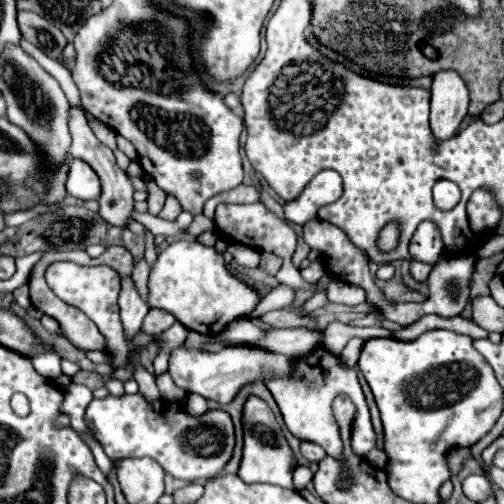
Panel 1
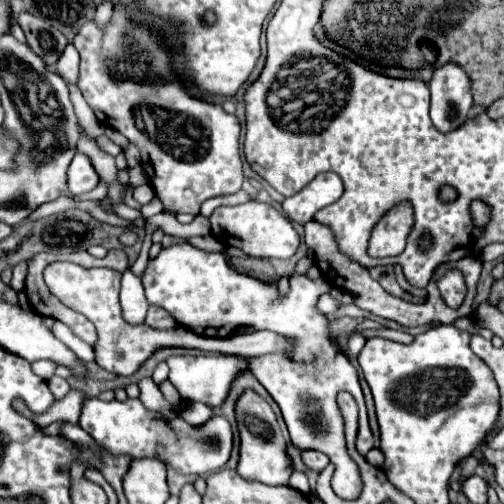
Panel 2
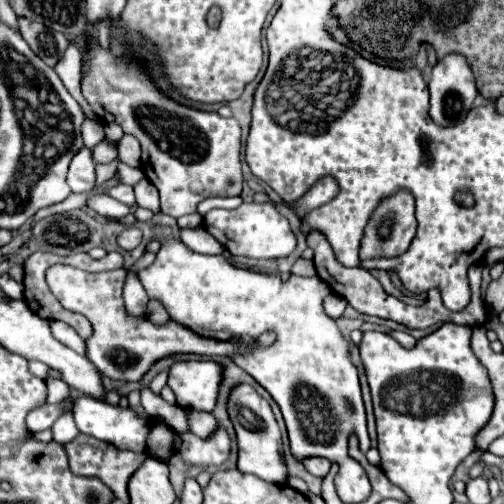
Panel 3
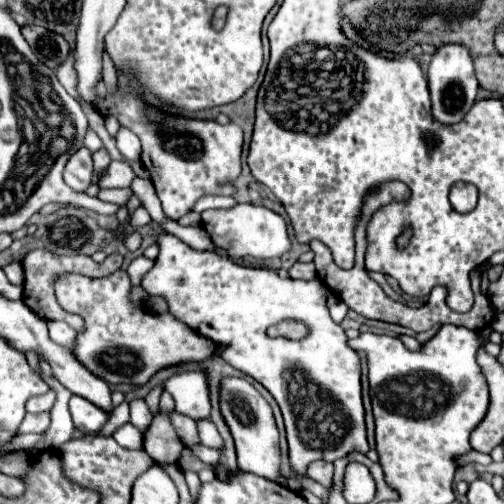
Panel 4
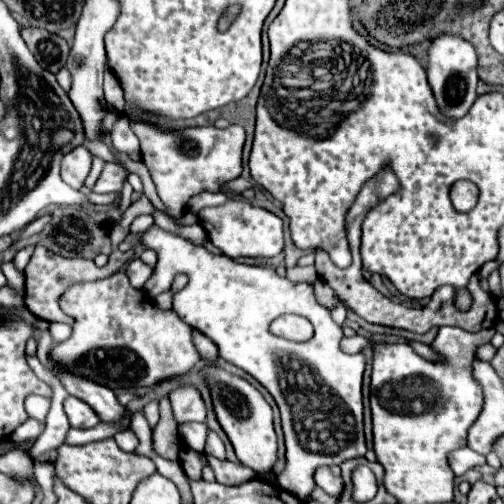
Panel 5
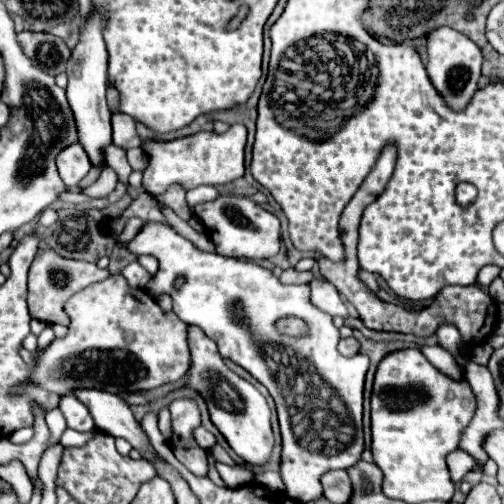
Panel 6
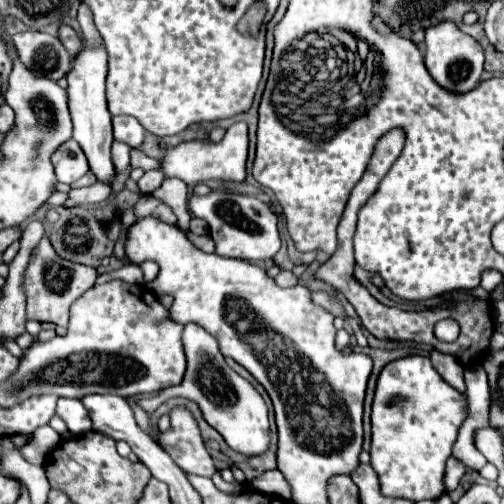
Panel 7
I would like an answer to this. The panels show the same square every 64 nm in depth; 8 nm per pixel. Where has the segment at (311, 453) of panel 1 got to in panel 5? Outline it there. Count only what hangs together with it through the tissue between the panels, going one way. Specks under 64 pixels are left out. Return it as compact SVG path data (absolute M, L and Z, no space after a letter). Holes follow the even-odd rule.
M330 466L330 468L320 468L316 470L316 476L314 476L316 484L332 498L340 498L340 492L344 490L344 480L342 480L342 474L340 474L340 466Z

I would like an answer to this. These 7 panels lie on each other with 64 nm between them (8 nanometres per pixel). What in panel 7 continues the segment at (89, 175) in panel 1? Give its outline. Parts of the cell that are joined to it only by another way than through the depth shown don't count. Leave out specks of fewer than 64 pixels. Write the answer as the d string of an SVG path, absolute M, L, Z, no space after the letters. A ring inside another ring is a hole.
M76 140L64 142L52 154L52 164L54 164L54 174L58 182L64 182L64 184L72 184L74 180L82 178L90 170L88 160Z

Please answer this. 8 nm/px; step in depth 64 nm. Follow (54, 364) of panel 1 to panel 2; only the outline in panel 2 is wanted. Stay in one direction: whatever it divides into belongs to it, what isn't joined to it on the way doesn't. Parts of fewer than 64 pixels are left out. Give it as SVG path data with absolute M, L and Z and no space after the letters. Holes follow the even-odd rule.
M38 360L38 362L32 362L32 372L36 374L36 376L40 376L40 378L44 378L44 380L48 380L48 378L52 378L54 376L54 370L56 370L56 366L50 362L48 364L48 360Z

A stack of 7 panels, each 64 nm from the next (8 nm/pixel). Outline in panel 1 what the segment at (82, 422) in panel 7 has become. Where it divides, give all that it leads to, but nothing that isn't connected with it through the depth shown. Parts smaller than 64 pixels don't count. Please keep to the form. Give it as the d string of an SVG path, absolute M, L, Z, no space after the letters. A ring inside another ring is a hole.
M124 394L122 398L116 396L106 396L102 400L92 400L86 408L84 420L88 424L88 428L92 430L94 438L102 444L104 452L108 454L110 460L124 460L124 458L144 458L150 456L154 458L168 474L172 474L174 478L182 478L188 482L204 482L210 480L214 476L218 476L222 472L222 468L228 464L228 460L232 458L232 450L234 450L234 426L232 420L226 412L222 410L210 410L200 418L194 418L190 414L186 414L184 410L178 410L174 404L170 402L160 402L166 404L166 408L154 410L142 394Z

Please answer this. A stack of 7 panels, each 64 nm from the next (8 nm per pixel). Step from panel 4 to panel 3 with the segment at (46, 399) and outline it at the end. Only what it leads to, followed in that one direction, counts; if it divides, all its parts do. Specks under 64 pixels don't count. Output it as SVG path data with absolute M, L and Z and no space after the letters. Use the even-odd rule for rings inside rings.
M48 378L46 380L46 384L48 384L48 396L46 396L46 404L54 404L54 402L62 402L66 396L68 396L68 392L70 392L70 388L60 380L60 378Z

